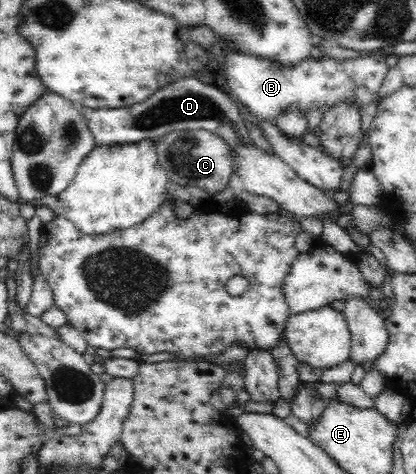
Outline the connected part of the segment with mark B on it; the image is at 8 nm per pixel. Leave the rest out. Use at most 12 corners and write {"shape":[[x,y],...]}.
{"shape":[[234,53],[230,95],[265,122],[381,99],[380,54],[283,65]]}

